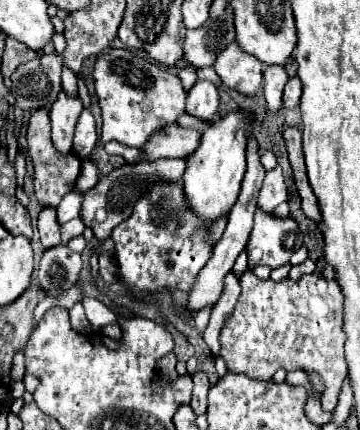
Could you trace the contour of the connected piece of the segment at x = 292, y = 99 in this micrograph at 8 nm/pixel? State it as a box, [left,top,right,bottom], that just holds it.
[284,77,302,109]

